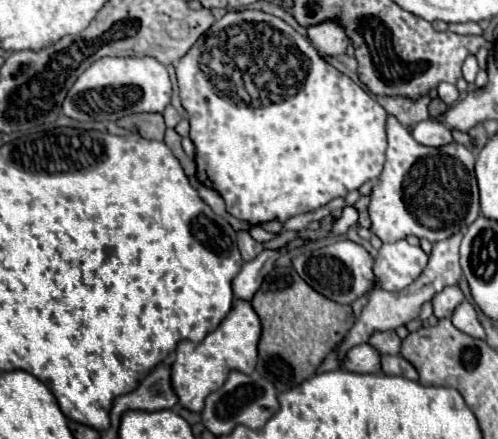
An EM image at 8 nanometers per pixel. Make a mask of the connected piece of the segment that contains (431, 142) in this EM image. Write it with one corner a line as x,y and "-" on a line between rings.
435,119
417,123
413,129
413,137
417,143
427,145
427,147
443,147
443,145
453,143
451,129
447,129
443,123
439,123

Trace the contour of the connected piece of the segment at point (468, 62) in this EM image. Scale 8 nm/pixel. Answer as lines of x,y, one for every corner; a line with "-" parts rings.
469,55
469,57
465,59
465,63
463,63
463,79
465,79
467,83
473,83
477,71
479,71
479,67
477,67
477,59
475,59
473,55

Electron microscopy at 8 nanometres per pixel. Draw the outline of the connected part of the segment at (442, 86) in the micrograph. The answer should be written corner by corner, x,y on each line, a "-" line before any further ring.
439,83
437,91
439,91
439,97
445,103
455,103
459,99
459,91
457,91
457,87
453,83

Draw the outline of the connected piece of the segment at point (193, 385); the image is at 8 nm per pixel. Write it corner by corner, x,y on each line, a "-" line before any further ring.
235,301
229,315
223,319
219,329
209,333
201,343
181,341
175,351
175,361
171,365
171,379
179,405
189,411
201,411
209,393
223,387
227,375
237,369
241,373
253,373
257,365
257,343
261,337
261,323
251,303

